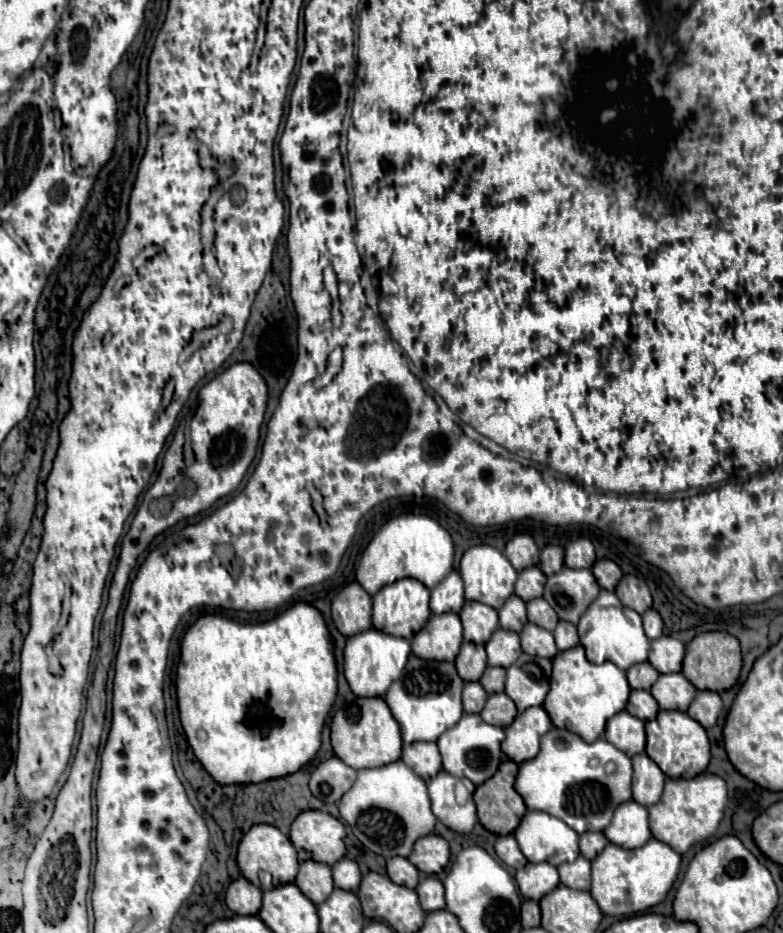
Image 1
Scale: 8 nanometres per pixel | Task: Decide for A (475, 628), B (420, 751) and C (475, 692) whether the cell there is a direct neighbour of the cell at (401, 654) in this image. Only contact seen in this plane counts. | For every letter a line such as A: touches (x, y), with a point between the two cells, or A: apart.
A: apart
B: apart
C: apart

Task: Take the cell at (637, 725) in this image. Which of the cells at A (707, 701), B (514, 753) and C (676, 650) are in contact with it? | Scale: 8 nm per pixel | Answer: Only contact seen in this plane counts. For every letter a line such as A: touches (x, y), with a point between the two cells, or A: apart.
A: apart
B: apart
C: apart

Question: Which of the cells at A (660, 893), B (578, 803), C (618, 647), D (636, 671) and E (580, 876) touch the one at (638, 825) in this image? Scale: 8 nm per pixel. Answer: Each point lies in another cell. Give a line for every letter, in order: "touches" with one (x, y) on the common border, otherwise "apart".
A: touches (630, 848)
B: touches (613, 813)
C: apart
D: apart
E: apart

